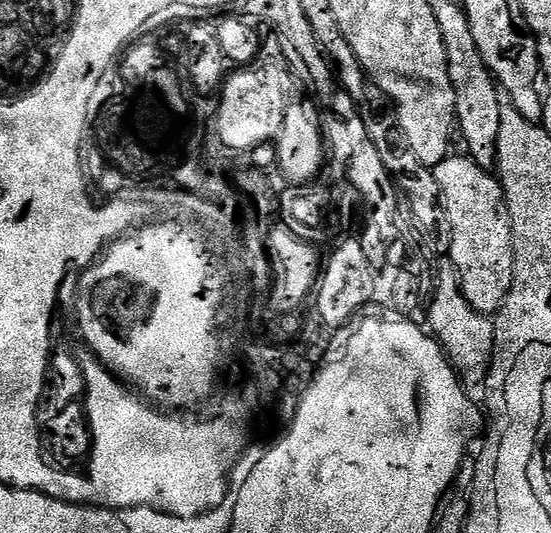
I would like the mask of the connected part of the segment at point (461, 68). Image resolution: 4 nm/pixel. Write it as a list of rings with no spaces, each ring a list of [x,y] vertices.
[[[479,62],[449,63],[448,73],[454,86],[458,132],[459,135],[460,132],[464,135],[464,144],[468,147],[465,148],[467,155],[478,162],[478,166],[495,169],[498,126],[502,126],[496,78],[485,64]]]

